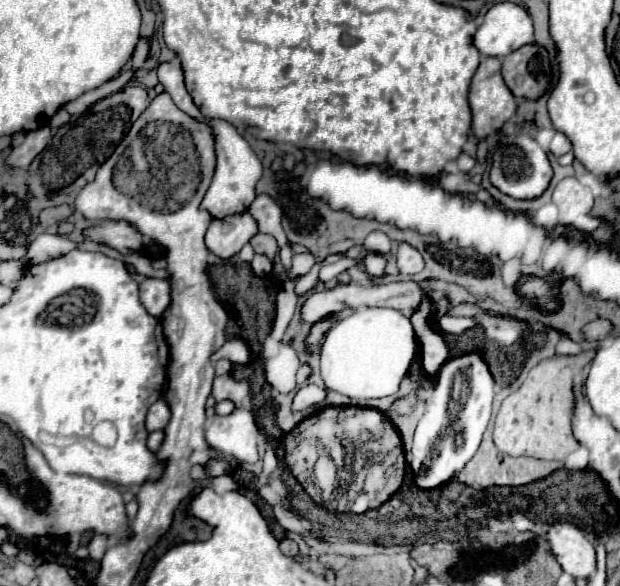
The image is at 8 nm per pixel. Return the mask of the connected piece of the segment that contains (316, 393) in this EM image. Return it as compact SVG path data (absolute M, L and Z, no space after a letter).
M302 385L296 395L294 395L294 401L292 401L292 411L304 411L312 405L318 405L326 399L328 391L324 387L318 387L318 385Z

